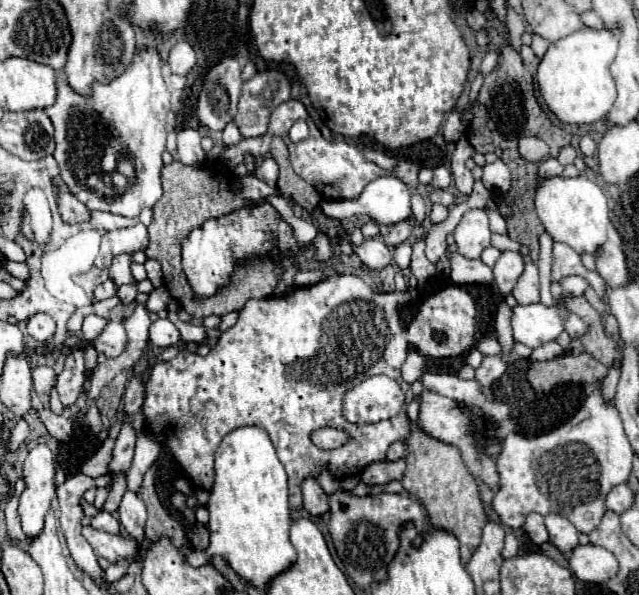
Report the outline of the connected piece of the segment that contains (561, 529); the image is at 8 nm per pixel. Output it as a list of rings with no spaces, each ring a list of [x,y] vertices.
[[[545,516],[545,526],[549,532],[549,542],[557,546],[563,554],[571,552],[579,542],[577,542],[577,530],[571,526],[571,522],[563,516]]]

